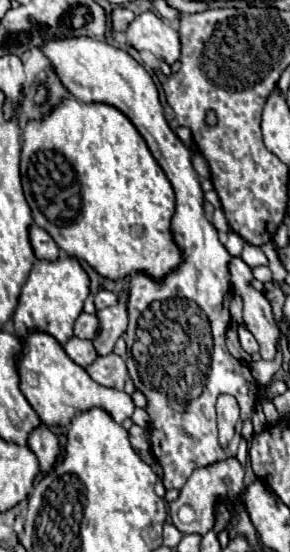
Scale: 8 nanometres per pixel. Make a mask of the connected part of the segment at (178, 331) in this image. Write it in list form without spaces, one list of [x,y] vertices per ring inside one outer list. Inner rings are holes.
[[[87,36],[77,40],[49,40],[41,50],[81,104],[101,102],[115,106],[133,122],[175,190],[177,210],[171,220],[171,232],[183,250],[185,262],[161,282],[139,272],[131,276],[127,302],[127,368],[135,388],[149,400],[151,448],[165,470],[165,489],[180,490],[195,468],[235,456],[241,440],[241,424],[251,418],[257,402],[259,386],[249,366],[235,360],[225,346],[225,332],[231,320],[231,254],[221,244],[215,226],[205,218],[203,190],[191,164],[191,150],[167,124],[157,86],[147,70],[127,52]],[[221,392],[233,394],[241,406],[241,420],[227,448],[221,448],[217,440],[215,422],[215,400]]]

